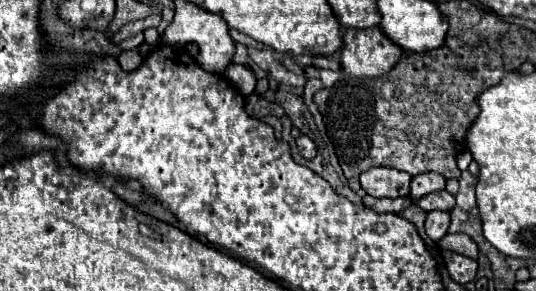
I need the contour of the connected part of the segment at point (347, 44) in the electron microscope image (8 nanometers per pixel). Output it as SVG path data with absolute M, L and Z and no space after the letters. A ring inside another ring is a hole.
M380 27L344 31L344 45L340 49L340 65L342 65L344 75L350 75L350 77L382 77L398 63L400 55L402 55L402 49L398 45L392 45L382 35Z

